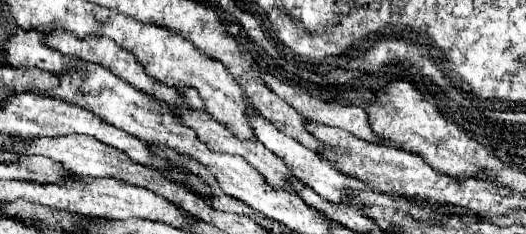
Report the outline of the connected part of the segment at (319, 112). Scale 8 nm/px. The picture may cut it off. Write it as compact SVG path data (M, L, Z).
M263 75L263 79L271 85L269 87L271 91L275 91L283 101L287 101L303 117L317 121L317 123L323 123L323 125L329 125L329 127L345 129L345 131L349 131L349 133L353 133L365 141L383 143L383 139L371 129L365 109L315 99L309 93L299 91L287 83L279 83L279 79L275 79L273 75Z

